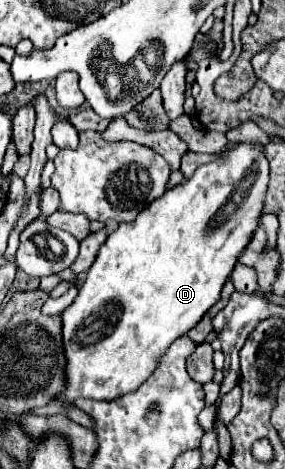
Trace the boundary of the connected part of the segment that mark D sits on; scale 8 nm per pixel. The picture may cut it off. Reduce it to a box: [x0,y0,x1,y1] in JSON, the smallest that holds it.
[56,143,268,405]

